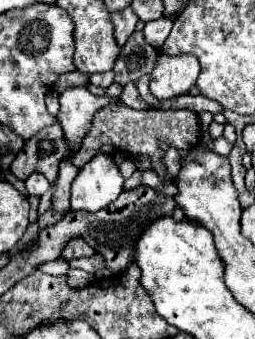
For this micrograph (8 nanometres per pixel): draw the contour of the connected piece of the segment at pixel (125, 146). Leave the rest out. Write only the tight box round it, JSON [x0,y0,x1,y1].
[73,103,201,179]

